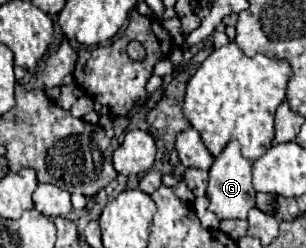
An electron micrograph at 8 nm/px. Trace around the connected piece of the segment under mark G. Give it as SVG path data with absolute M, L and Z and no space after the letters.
M232 140L224 152L214 160L212 168L210 168L210 182L208 182L208 192L206 192L208 200L210 200L210 210L220 218L246 218L248 210L254 208L256 204L256 190L252 186L252 162L246 160L240 152L240 144L236 140Z

